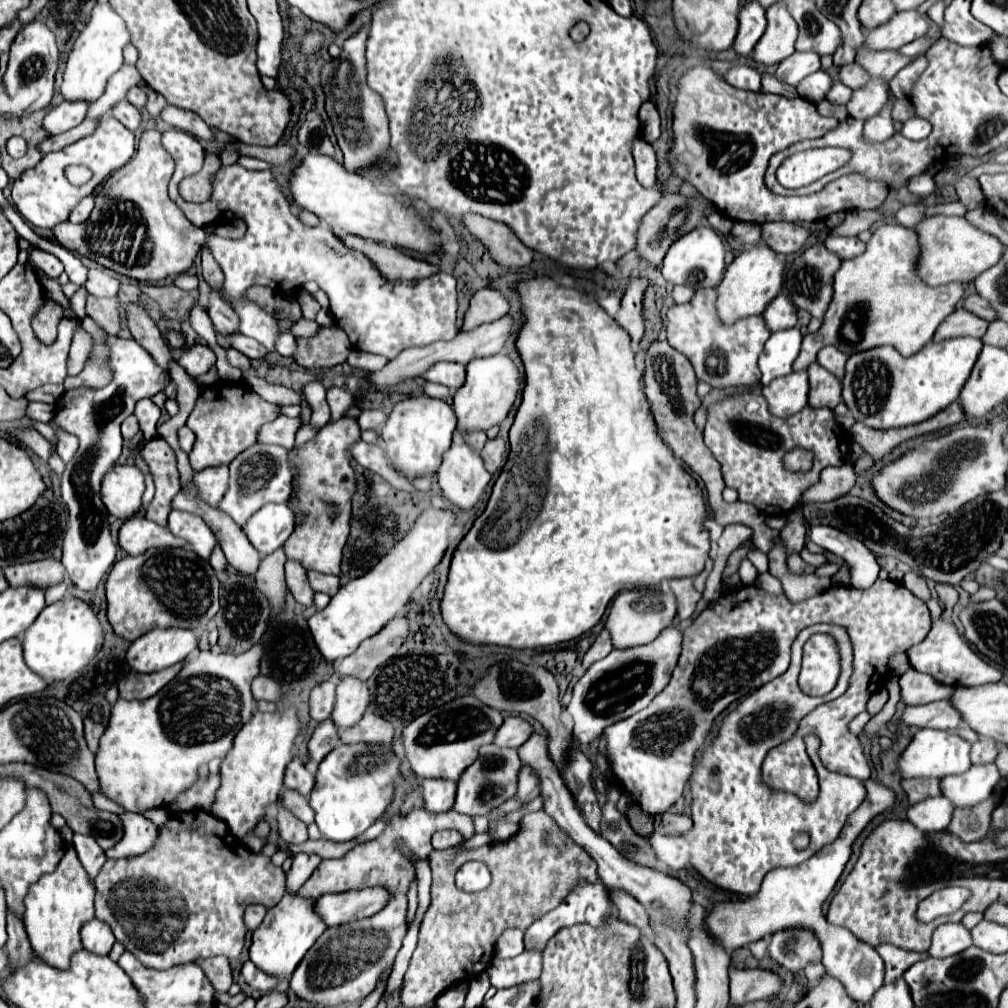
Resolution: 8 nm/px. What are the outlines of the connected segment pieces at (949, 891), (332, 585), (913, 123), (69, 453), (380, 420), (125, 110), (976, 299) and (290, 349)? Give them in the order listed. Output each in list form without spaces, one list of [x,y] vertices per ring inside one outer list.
[[[945,887],[935,891],[931,897],[919,903],[917,909],[917,921],[919,923],[931,923],[933,919],[941,915],[951,915],[963,907],[963,903],[971,897],[969,889],[963,887]]]
[[[307,571],[307,581],[313,591],[321,591],[327,595],[335,595],[339,589],[339,577],[335,575],[323,575],[317,571]]]
[[[914,117],[909,123],[905,123],[901,129],[901,135],[909,137],[909,139],[925,139],[930,132],[930,123],[920,117]]]
[[[51,421],[51,427],[53,427],[55,435],[57,435],[57,453],[59,453],[59,455],[61,455],[61,459],[67,463],[67,461],[75,455],[77,447],[79,447],[79,441],[77,441],[77,437],[75,437],[75,435],[71,435],[71,433],[63,431],[55,421]]]
[[[363,409],[357,421],[359,421],[361,429],[375,429],[379,433],[387,421],[387,415],[381,409]]]
[[[121,101],[119,105],[115,105],[113,109],[113,117],[117,121],[121,121],[129,131],[135,131],[139,129],[143,117],[141,117],[141,111],[137,107],[133,107],[129,101]]]
[[[969,295],[969,297],[965,299],[963,307],[965,307],[967,311],[971,311],[971,313],[983,317],[983,319],[987,319],[987,321],[999,319],[999,317],[995,317],[995,311],[991,309],[989,301],[983,301],[983,297],[979,297],[979,295]]]
[[[283,333],[277,341],[279,345],[275,345],[275,349],[283,355],[283,357],[293,357],[295,355],[295,349],[297,349],[297,341],[291,333]]]

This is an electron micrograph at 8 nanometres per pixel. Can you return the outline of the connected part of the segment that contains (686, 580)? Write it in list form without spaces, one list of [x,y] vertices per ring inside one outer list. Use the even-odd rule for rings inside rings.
[[[683,577],[683,579],[671,579],[669,587],[677,597],[677,617],[689,619],[695,611],[697,601],[701,599],[701,593],[697,593],[697,589],[693,587],[693,579],[695,577]]]

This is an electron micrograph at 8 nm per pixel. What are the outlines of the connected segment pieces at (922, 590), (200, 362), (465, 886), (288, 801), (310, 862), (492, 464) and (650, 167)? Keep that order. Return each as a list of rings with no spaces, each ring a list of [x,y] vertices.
[[[915,572],[905,573],[901,583],[907,587],[910,591],[913,591],[915,595],[919,595],[919,597],[923,597],[925,601],[929,599],[929,588],[927,583],[925,583],[925,579],[923,577],[919,577]]]
[[[195,343],[195,345],[185,345],[179,361],[177,361],[191,377],[195,377],[195,373],[203,375],[209,371],[209,367],[215,363],[215,353],[211,351],[209,345],[203,343]]]
[[[483,863],[464,864],[456,873],[455,883],[466,892],[477,892],[491,883],[491,871]]]
[[[285,789],[283,795],[281,795],[281,801],[283,801],[283,807],[287,811],[291,811],[298,819],[309,825],[314,822],[314,811],[311,811],[307,799],[303,795],[299,795],[297,791],[289,791]]]
[[[299,853],[293,857],[293,865],[287,871],[287,883],[285,883],[285,893],[287,895],[299,895],[299,889],[303,887],[303,883],[311,877],[313,869],[321,863],[321,857],[317,855],[305,855]]]
[[[501,437],[489,439],[485,443],[485,447],[481,449],[481,457],[485,461],[485,467],[489,473],[497,473],[503,467],[503,455],[505,455],[507,443]]]
[[[637,137],[633,141],[633,159],[635,159],[635,165],[637,165],[637,179],[639,179],[639,183],[643,187],[653,187],[657,183],[655,151],[641,137]]]

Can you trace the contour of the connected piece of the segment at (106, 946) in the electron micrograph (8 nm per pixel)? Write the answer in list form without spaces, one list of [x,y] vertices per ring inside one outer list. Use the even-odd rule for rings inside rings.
[[[95,917],[81,927],[81,939],[83,939],[83,947],[97,955],[107,955],[115,943],[115,935],[111,933],[111,927]]]

